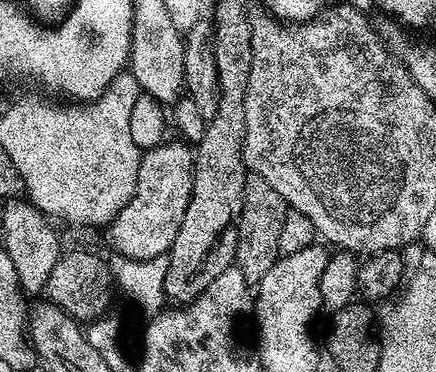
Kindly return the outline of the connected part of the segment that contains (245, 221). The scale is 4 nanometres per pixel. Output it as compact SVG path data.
M248 173L243 193L243 211L239 214L237 233L233 238L233 262L239 267L247 282L258 284L265 272L269 272L269 268L273 268L273 264L281 256L277 248L277 239L281 236L281 224L288 209L287 201L281 196L281 192L277 192L277 188L273 188L273 184L269 184L269 180L265 180L260 174Z

